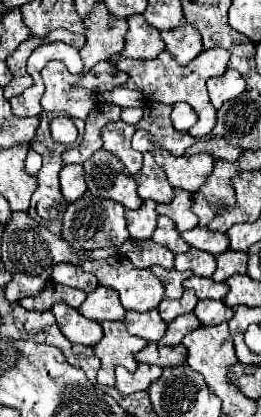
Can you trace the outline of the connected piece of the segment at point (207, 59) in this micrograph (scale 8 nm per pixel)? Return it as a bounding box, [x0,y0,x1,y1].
[110,48,230,138]

